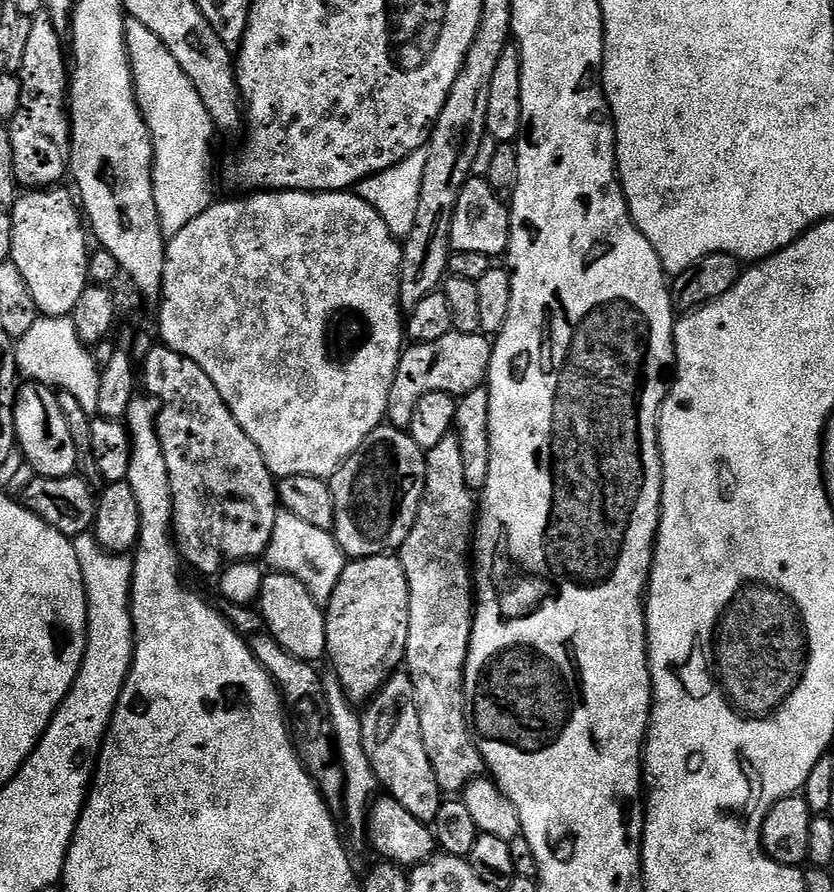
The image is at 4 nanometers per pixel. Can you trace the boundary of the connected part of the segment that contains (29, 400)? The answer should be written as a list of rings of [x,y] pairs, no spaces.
[[[28,382],[19,389],[16,398],[16,439],[19,451],[24,453],[25,461],[36,467],[35,471],[42,476],[70,476],[77,471],[78,450],[75,448],[74,434],[70,422],[59,405],[58,395],[49,385]]]

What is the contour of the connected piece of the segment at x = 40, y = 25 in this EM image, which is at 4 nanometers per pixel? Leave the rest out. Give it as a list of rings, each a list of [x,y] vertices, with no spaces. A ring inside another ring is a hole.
[[[45,10],[38,13],[36,16],[31,17],[32,29],[28,41],[25,42],[25,54],[22,59],[22,66],[18,71],[20,77],[20,85],[22,86],[22,102],[20,103],[20,109],[17,110],[15,116],[10,120],[10,131],[12,137],[13,146],[13,160],[14,170],[17,174],[17,182],[20,186],[23,186],[28,190],[39,190],[42,188],[51,188],[59,185],[63,176],[67,177],[70,172],[70,165],[72,163],[72,121],[70,119],[70,60],[66,55],[66,40],[60,37],[61,29],[55,22],[52,21],[52,16]]]

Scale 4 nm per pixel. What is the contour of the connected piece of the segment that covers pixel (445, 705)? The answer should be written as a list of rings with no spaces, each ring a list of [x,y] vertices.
[[[449,434],[438,442],[438,446],[427,449],[428,457],[428,481],[424,497],[420,503],[420,513],[416,519],[414,530],[406,538],[404,547],[399,549],[400,561],[404,564],[406,578],[410,582],[410,634],[406,642],[406,670],[412,677],[416,690],[416,700],[420,703],[420,717],[422,718],[422,738],[426,742],[426,754],[430,754],[430,764],[434,766],[434,772],[440,783],[440,791],[445,794],[463,793],[464,787],[470,781],[477,779],[485,771],[486,763],[484,755],[480,753],[480,745],[474,735],[473,725],[470,723],[470,708],[466,703],[464,695],[464,667],[467,664],[468,651],[470,650],[470,640],[472,638],[472,620],[476,617],[476,602],[474,599],[474,529],[478,524],[478,496],[474,493],[473,485],[469,484],[466,478],[466,466],[462,464],[462,446],[459,435]]]

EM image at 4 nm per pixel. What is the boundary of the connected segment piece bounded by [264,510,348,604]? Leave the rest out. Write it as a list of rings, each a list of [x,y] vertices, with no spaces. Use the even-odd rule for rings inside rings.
[[[287,510],[281,511],[278,522],[275,523],[274,538],[265,552],[264,560],[275,571],[298,577],[321,604],[326,604],[332,596],[348,561],[331,531],[312,526],[308,520]]]

